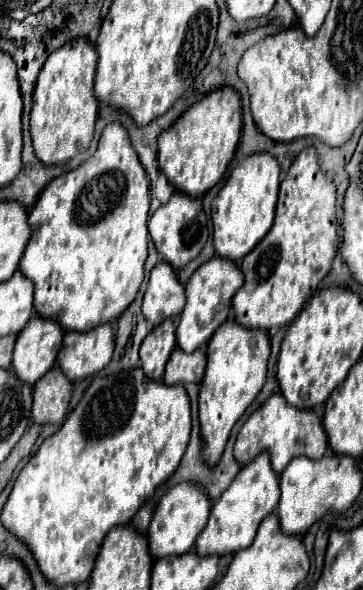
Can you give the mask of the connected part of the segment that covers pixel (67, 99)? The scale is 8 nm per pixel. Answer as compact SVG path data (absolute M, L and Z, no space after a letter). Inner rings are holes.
M76 38L64 48L58 48L48 56L40 70L38 84L34 88L34 104L30 112L30 136L36 156L48 164L64 164L80 152L86 152L98 114L98 100L94 96L94 74L96 74L96 50L88 38Z

